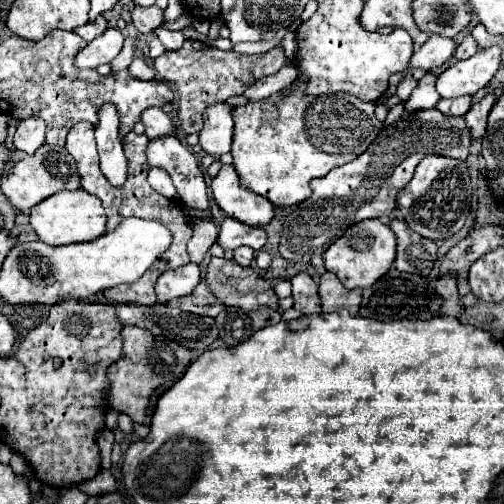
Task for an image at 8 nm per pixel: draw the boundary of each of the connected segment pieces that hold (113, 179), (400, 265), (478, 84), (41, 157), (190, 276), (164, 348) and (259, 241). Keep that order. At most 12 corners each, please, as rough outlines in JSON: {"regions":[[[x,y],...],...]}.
{"regions":[[[116,106],[100,108],[100,170],[120,188],[128,178]],[[392,220],[398,238],[394,266],[428,276],[438,244]],[[500,48],[478,50],[438,80],[442,98],[482,90],[500,68]],[[66,148],[10,152],[2,192],[22,210],[78,190]],[[194,262],[156,282],[158,302],[188,296],[200,282]],[[124,326],[110,408],[144,424],[154,390],[178,382],[188,348]],[[234,218],[220,226],[218,244],[224,250],[266,244],[262,228],[246,226]]]}

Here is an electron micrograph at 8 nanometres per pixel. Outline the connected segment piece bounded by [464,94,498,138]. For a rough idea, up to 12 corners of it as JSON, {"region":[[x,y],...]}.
{"region":[[486,94],[464,116],[472,138],[482,138],[498,98]]}

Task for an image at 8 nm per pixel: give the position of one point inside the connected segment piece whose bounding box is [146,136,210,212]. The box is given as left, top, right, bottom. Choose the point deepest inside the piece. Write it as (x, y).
(168, 153)

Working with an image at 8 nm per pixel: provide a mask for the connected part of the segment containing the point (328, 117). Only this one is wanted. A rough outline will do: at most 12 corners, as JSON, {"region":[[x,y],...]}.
{"region":[[302,86],[234,110],[234,170],[274,206],[352,162],[382,122]]}

